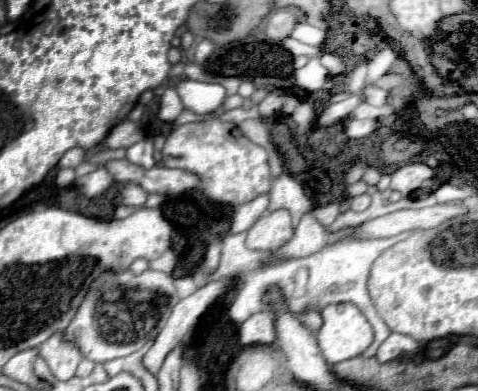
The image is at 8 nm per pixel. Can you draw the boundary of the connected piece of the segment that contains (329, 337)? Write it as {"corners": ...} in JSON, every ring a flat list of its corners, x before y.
{"corners":[[353,303,327,305,317,343,329,365,359,357,373,343,373,327]]}

